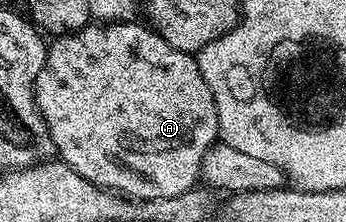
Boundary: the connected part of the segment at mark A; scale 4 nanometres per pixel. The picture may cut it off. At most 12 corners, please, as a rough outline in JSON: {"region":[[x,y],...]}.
{"region":[[141,21],[54,38],[60,162],[130,199],[198,186],[196,58]]}

